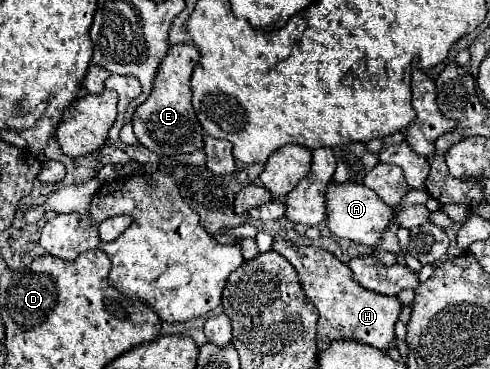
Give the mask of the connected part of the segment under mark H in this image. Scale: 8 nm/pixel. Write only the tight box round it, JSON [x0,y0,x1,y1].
[272,237,402,351]

